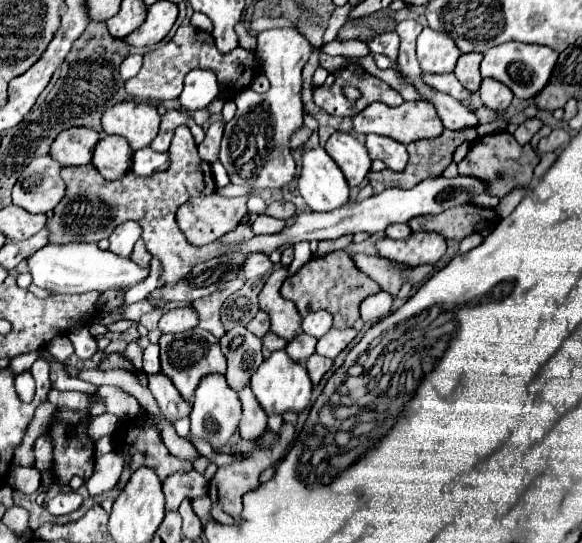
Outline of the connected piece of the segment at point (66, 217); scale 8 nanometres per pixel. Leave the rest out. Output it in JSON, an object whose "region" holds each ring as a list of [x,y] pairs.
{"region":[[[178,127],[174,133],[170,145],[170,161],[170,169],[152,177],[138,177],[132,175],[132,171],[128,171],[122,179],[116,181],[106,181],[90,163],[82,167],[62,167],[66,197],[54,209],[52,219],[48,219],[50,243],[70,243],[72,239],[98,243],[102,239],[108,239],[111,231],[122,221],[138,221],[144,229],[142,239],[146,243],[148,253],[154,255],[162,265],[160,287],[166,287],[184,279],[188,271],[192,271],[192,267],[196,267],[198,263],[204,263],[216,257],[218,253],[222,255],[226,249],[230,249],[230,245],[238,245],[240,241],[244,243],[246,239],[254,237],[250,225],[240,225],[236,227],[236,231],[224,235],[208,247],[192,247],[180,233],[174,217],[178,207],[184,205],[188,199],[204,193],[204,189],[208,191],[208,187],[210,193],[216,189],[212,169],[206,161],[200,159],[192,133],[186,127]]]}

